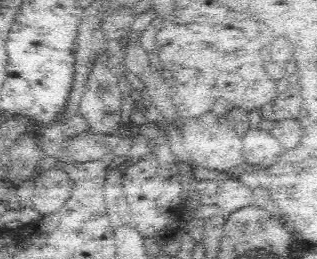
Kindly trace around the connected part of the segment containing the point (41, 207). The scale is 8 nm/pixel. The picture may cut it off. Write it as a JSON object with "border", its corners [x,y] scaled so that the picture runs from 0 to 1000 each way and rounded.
{"border":[[[174,645],[136,676],[117,676],[98,795],[139,842],[161,842],[211,784],[230,745],[233,699],[218,672]]]}

